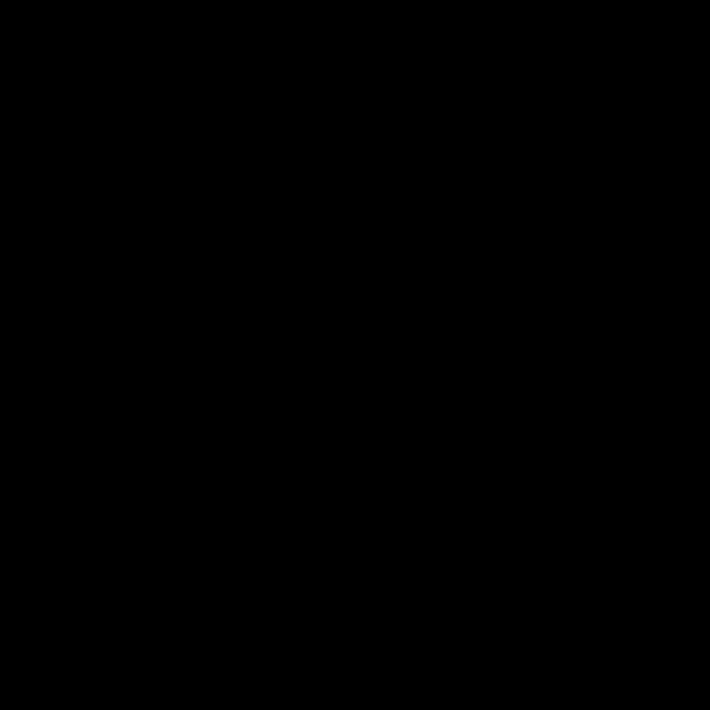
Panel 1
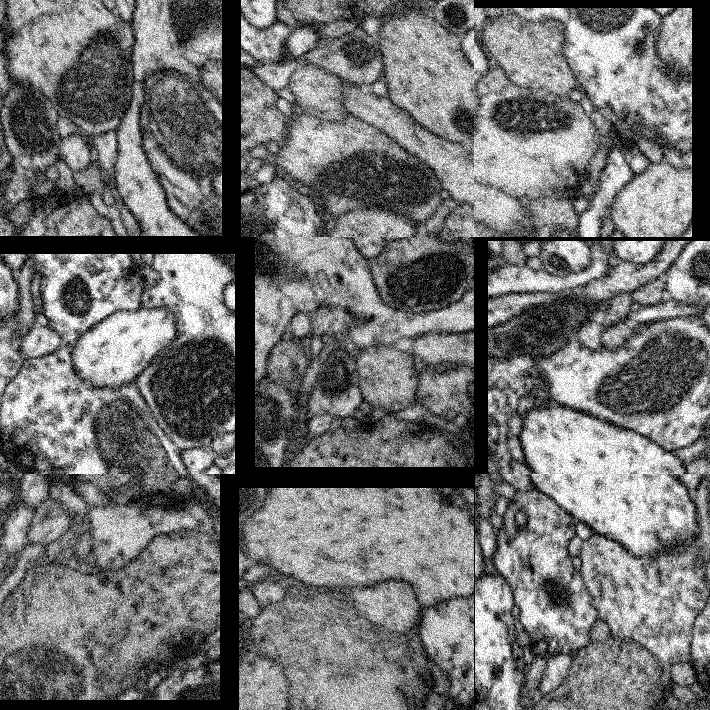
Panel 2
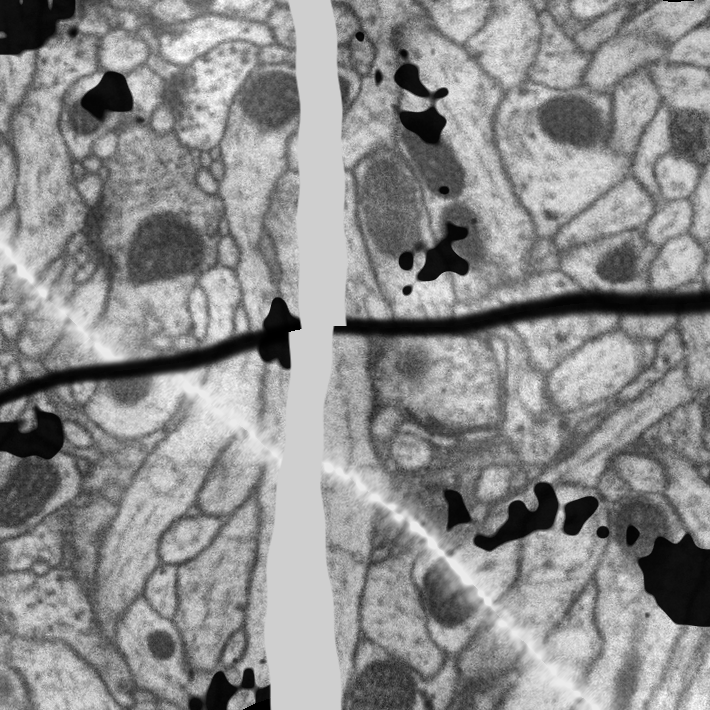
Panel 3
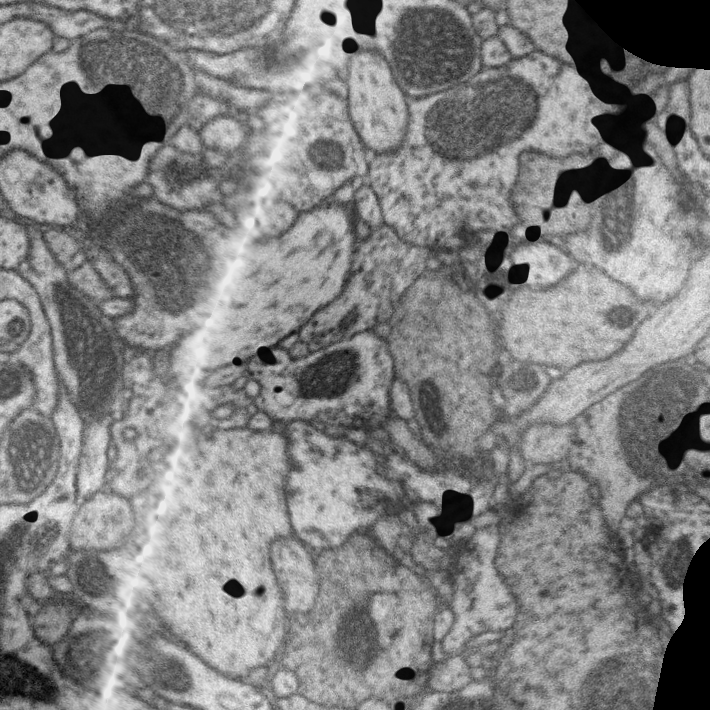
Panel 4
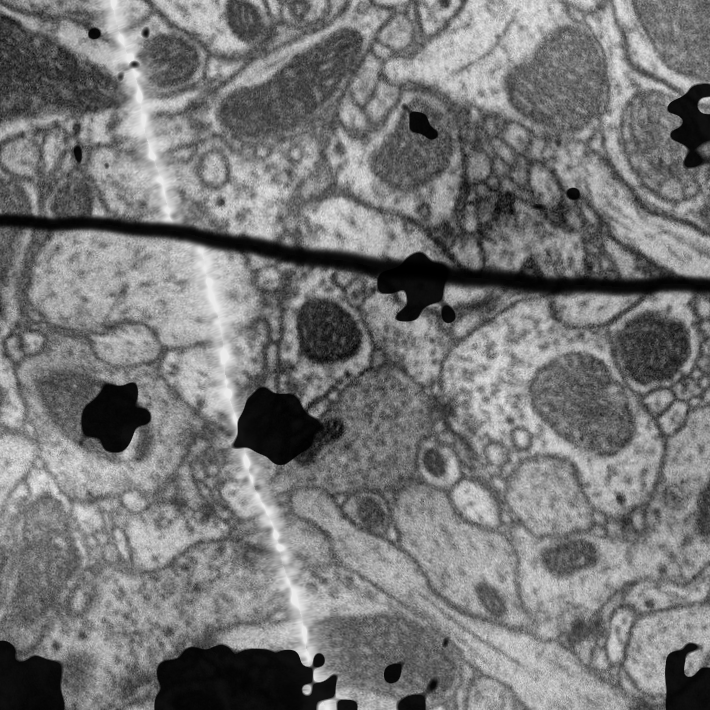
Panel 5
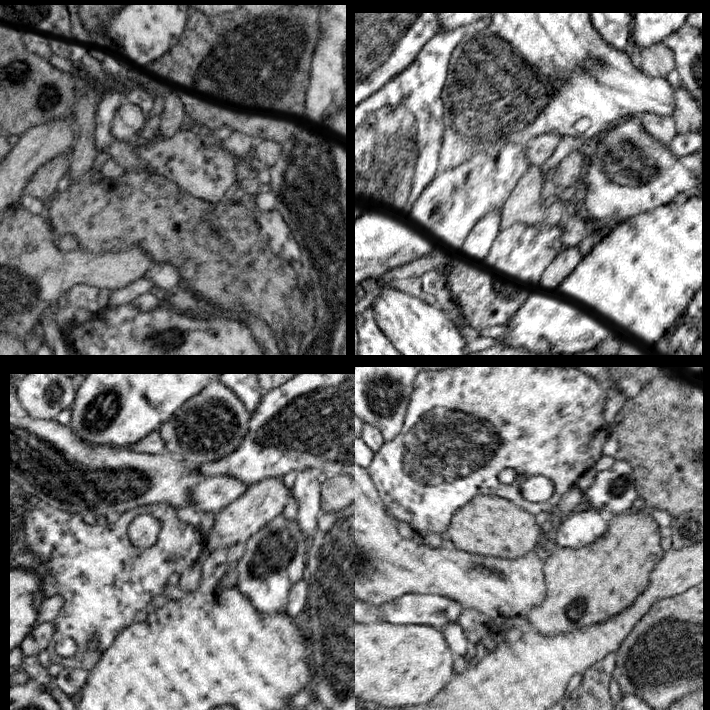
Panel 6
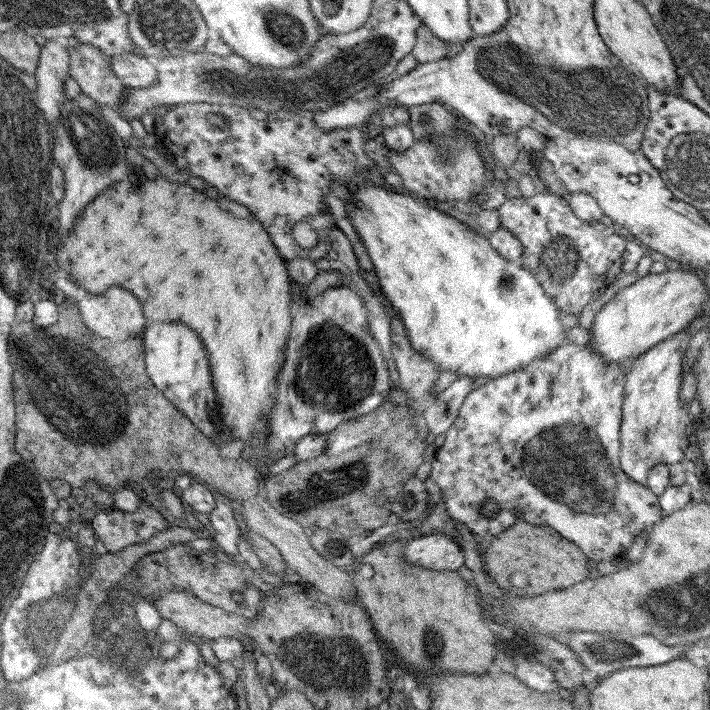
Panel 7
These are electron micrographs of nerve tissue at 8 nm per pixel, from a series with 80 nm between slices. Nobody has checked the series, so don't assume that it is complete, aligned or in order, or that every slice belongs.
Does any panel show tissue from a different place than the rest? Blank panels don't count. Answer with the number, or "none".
3

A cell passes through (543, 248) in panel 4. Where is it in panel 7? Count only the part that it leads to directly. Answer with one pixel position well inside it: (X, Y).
(436, 552)

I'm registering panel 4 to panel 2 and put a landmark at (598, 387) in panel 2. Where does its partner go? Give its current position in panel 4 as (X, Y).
(158, 314)

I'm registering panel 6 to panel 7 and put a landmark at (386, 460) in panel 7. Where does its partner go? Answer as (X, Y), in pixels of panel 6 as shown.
(661, 433)

